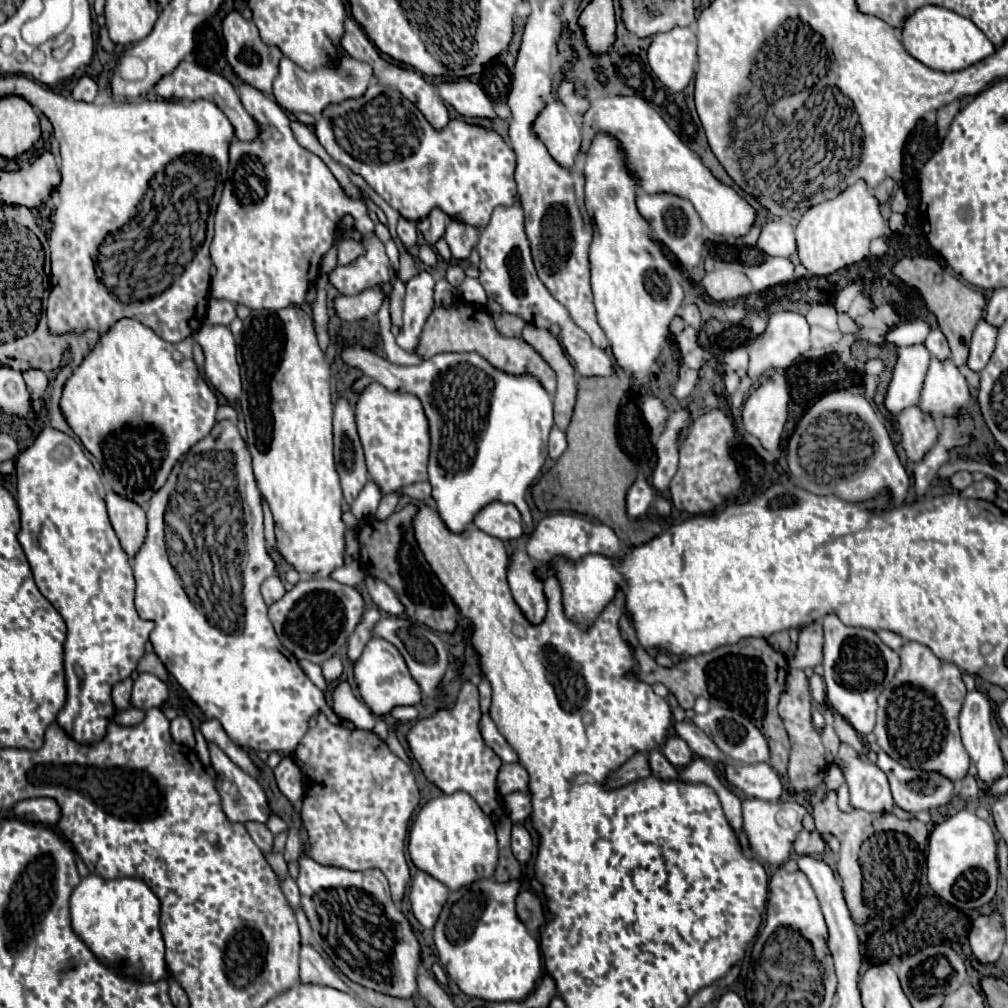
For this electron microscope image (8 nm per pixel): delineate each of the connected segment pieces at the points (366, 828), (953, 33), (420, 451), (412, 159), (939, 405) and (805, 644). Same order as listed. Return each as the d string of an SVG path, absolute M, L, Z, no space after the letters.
M322 713L318 715L316 727L308 729L302 743L294 751L294 761L304 773L306 797L302 805L302 821L310 837L314 859L318 859L318 863L334 863L352 871L378 867L390 881L394 901L400 901L404 897L406 883L410 881L410 869L404 851L406 835L412 813L420 803L420 793L410 765L394 755L376 733L334 725Z
M924 5L908 15L900 29L900 39L914 59L936 71L960 71L994 53L994 45L970 19L938 5Z
M372 381L360 393L356 403L356 423L366 453L368 473L382 493L392 493L400 487L428 479L426 467L430 455L430 427L422 401L416 395L388 391L382 383Z
M370 85L362 99L348 99L346 103L330 105L316 123L316 137L334 161L340 161L350 171L360 173L374 191L390 203L390 207L410 221L418 221L434 207L440 207L448 217L470 223L476 229L484 229L498 205L512 205L516 199L516 157L512 147L504 143L498 133L460 119L452 119L442 131L434 131L422 113L406 97L402 97L398 89L388 85Z
M930 359L930 367L924 379L922 411L930 411L936 415L950 415L950 411L958 411L958 407L970 407L970 391L964 375L952 363L952 359Z
M814 621L812 625L800 629L800 639L798 639L798 649L792 659L792 667L816 667L822 663L822 645L824 645L824 635L822 635L822 621Z

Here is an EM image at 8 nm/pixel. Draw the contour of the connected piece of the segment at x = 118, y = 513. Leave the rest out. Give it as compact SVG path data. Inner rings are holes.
M108 491L106 493L106 505L108 505L108 515L112 521L112 527L122 543L122 549L134 557L134 551L138 551L138 547L142 545L142 539L146 537L146 513L144 509L114 493Z

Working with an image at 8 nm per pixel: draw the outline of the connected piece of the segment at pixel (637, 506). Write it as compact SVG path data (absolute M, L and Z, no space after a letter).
M636 479L634 485L628 489L626 495L626 507L628 507L628 515L630 517L640 517L648 511L650 503L654 501L654 487L644 479Z

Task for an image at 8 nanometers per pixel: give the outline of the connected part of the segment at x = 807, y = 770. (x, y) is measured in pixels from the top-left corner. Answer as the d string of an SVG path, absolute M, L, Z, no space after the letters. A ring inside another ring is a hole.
M790 669L788 671L786 689L780 697L778 711L780 711L780 717L784 721L786 731L790 735L790 741L792 741L792 753L790 753L790 763L788 763L790 789L794 789L794 791L812 791L822 781L822 769L826 767L826 759L824 759L824 747L822 747L820 735L816 733L816 729L812 725L810 683L808 683L808 677L804 675L802 669Z

